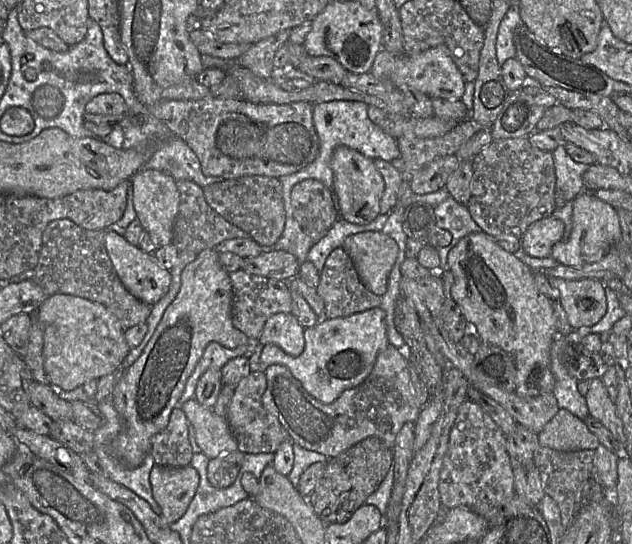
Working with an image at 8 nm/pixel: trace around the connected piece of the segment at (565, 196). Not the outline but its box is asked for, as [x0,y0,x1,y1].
[552,145,589,208]

